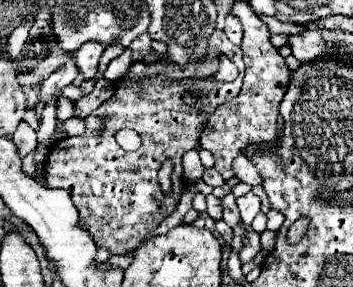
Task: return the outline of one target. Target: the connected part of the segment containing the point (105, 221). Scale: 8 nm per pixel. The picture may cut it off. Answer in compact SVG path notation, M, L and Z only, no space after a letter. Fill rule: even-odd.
M215 30L209 42L211 52L203 64L203 70L217 70L219 58L227 56L239 68L239 76L233 82L211 80L211 84L201 86L203 110L189 108L183 102L183 88L179 84L165 86L165 80L183 80L187 76L199 78L199 64L197 68L193 64L191 68L181 70L177 64L171 64L167 60L155 64L135 62L125 74L125 78L119 80L113 98L85 118L85 134L63 138L51 146L51 154L43 166L45 186L63 188L71 194L71 200L79 210L81 226L89 230L91 238L97 242L97 248L105 248L111 254L129 254L145 240L145 236L153 228L157 228L169 214L175 212L185 188L181 156L197 146L199 136L203 132L203 122L209 120L209 114L219 104L235 98L243 82L245 66L241 58L241 48L231 44L223 30ZM121 128L133 128L141 136L139 150L125 152L115 142L115 134ZM165 160L173 162L173 196L161 192L157 178L157 172Z

